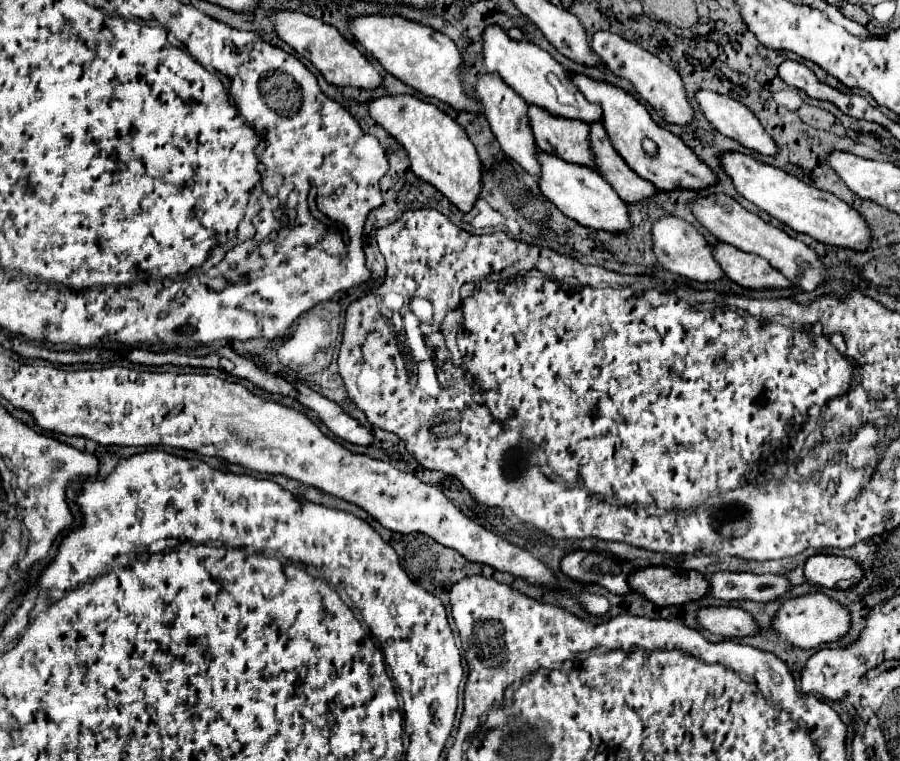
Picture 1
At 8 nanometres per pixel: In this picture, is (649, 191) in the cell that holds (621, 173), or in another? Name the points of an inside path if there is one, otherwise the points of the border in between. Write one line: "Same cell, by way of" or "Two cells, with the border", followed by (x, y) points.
Same cell, by way of (633, 186)

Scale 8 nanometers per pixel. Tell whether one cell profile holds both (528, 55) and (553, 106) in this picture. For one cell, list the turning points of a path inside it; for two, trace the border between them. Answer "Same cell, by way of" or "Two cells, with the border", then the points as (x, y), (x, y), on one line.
Same cell, by way of (521, 70)

